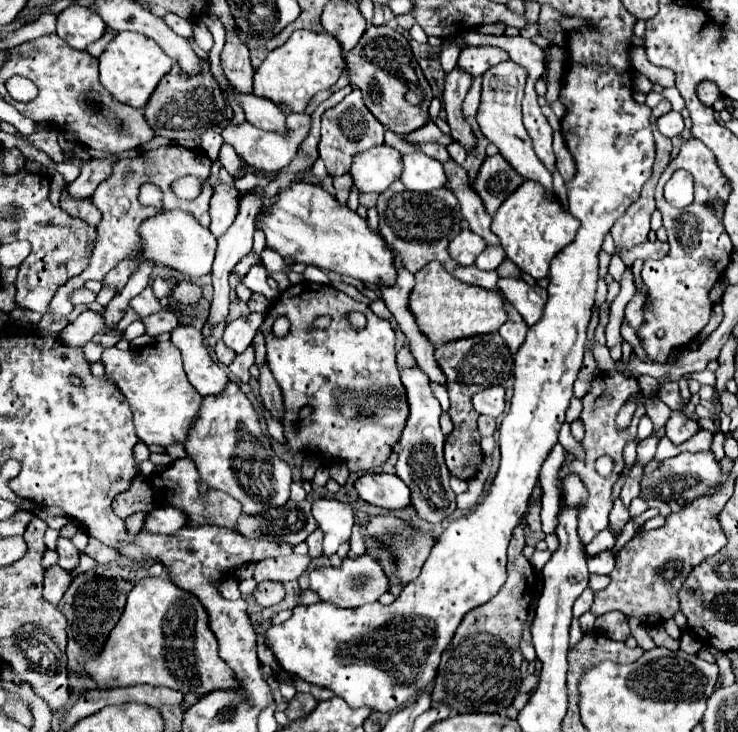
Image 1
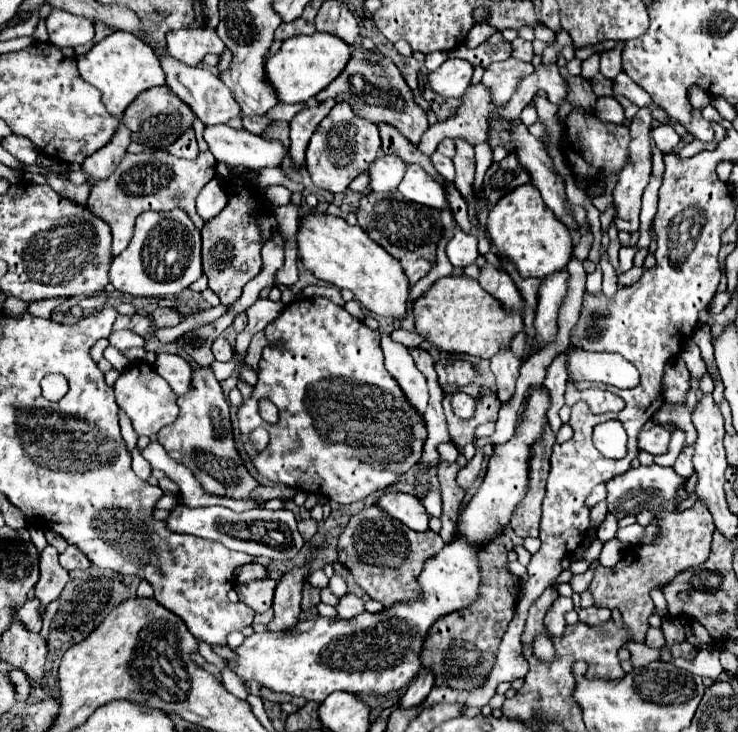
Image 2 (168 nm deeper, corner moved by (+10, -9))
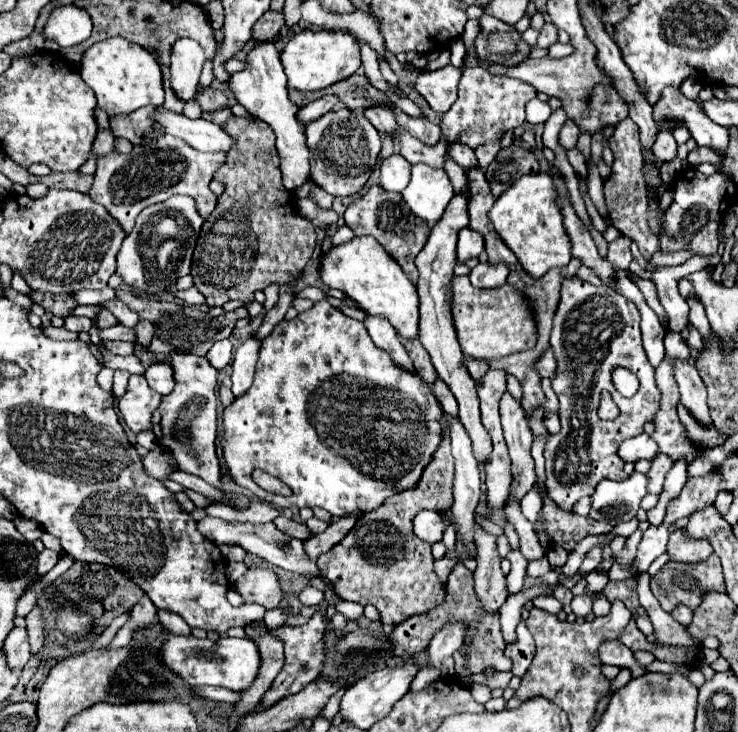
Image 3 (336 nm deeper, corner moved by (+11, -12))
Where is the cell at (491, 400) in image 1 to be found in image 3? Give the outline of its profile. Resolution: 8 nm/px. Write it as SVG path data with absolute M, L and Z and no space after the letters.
M435 380L433 392L435 392L435 396L437 396L437 400L439 400L439 404L441 404L445 414L449 414L449 416L457 416L459 414L457 400L455 400L453 392L447 388L447 384L443 380Z

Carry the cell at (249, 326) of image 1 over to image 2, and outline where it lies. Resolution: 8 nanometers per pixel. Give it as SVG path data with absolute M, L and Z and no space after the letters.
M218 337L212 345L212 353L216 357L216 361L230 361L232 359L232 347L224 337Z

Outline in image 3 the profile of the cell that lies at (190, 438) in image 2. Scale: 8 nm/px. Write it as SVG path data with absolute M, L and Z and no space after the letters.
M173 354L171 366L175 370L175 390L161 400L161 408L153 414L159 446L171 450L179 470L203 478L207 484L221 488L219 458L215 452L217 438L217 370L209 364L207 358L193 354Z

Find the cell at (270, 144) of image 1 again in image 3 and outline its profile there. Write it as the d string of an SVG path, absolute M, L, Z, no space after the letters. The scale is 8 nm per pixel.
M157 110L155 120L161 122L167 134L173 134L181 140L185 140L189 146L201 150L201 152L229 152L235 144L235 138L229 136L221 126L197 118L189 120L187 116L173 114L169 110Z

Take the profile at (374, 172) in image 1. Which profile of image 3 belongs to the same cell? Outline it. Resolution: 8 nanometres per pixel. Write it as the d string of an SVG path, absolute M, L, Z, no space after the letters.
M393 154L381 164L379 184L385 190L401 192L409 184L409 176L411 176L411 164L401 154Z

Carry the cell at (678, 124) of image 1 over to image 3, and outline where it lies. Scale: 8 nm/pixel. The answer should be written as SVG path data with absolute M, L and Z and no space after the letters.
M663 130L657 134L653 144L653 154L659 162L667 162L677 156L677 142L669 130Z

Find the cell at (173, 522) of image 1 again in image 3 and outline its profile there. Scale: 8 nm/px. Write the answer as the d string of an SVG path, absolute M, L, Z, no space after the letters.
M205 516L203 520L197 522L197 530L207 538L211 540L213 544L217 546L241 546L245 552L249 554L255 554L263 560L267 560L269 564L273 566L279 566L283 570L289 570L289 572L297 572L297 574L309 574L309 576L319 576L325 580L325 576L321 576L319 568L315 562L311 562L307 556L305 556L305 550L303 550L303 542L297 540L297 538L291 538L287 536L285 532L281 532L275 522L267 522L267 524L249 524L249 522L227 522L223 518L215 518L215 516Z

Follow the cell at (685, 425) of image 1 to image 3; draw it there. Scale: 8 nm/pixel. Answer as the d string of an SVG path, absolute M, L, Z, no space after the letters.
M639 434L635 438L629 438L621 444L619 448L619 456L625 460L625 462L637 462L641 458L647 458L647 460L653 460L655 454L657 454L657 442L649 436L649 434Z

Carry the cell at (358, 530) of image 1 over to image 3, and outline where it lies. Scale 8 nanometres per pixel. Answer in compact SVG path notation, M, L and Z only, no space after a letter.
M317 610L315 616L305 626L297 626L297 628L279 626L277 630L273 630L273 634L277 634L277 638L281 638L285 642L285 666L277 674L277 678L273 680L269 692L265 692L263 704L257 710L263 710L263 708L275 704L283 696L297 694L299 690L303 690L309 682L313 682L317 678L317 674L321 672L321 666L323 666L323 660L325 660L325 654L323 654L323 632L325 632L323 610Z

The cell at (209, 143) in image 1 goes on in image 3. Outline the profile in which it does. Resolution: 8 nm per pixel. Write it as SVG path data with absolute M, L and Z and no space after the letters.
M207 86L207 88L201 88L197 92L195 100L197 100L197 104L201 106L203 112L211 114L211 112L217 112L217 110L225 108L227 102L229 102L229 96L225 92L221 92L221 90L213 90L211 86Z

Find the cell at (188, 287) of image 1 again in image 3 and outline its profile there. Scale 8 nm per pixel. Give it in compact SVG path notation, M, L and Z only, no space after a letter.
M141 320L137 326L135 326L135 332L137 332L137 342L143 344L143 346L149 346L153 334L155 334L155 328L149 320Z

